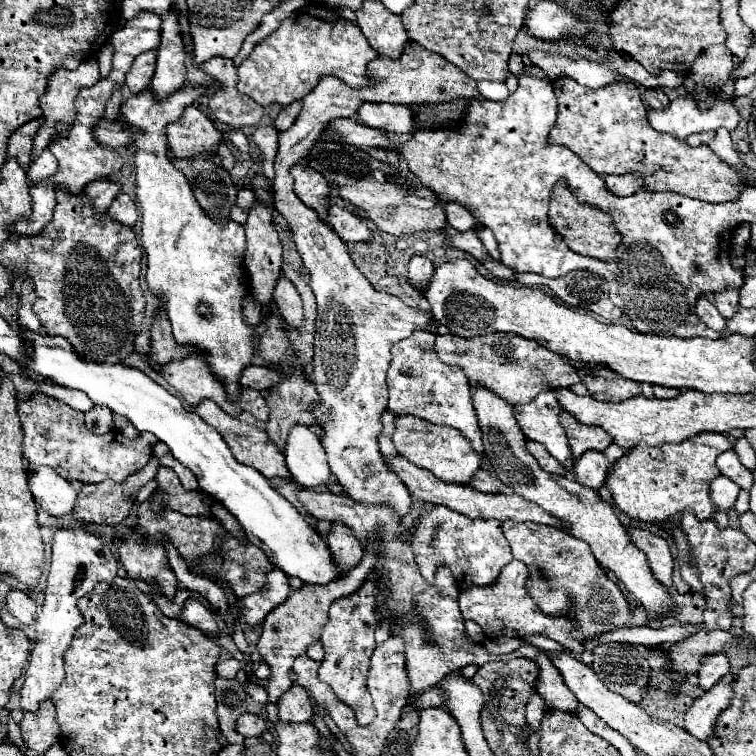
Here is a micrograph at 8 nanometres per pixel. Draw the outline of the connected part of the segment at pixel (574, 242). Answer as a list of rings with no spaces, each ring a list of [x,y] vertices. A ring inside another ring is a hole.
[[[565,181],[557,183],[555,189],[551,191],[549,225],[555,229],[555,233],[559,233],[559,237],[565,241],[565,245],[573,249],[573,253],[593,257],[599,261],[615,259],[615,251],[621,243],[621,233],[617,231],[617,227],[613,225],[609,215],[605,215],[601,209],[591,207],[589,203],[577,201],[577,197],[573,195],[573,191],[569,189],[569,185]]]

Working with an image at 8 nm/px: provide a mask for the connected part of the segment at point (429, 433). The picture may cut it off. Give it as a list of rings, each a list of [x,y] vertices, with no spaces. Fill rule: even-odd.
[[[403,415],[395,419],[395,449],[399,455],[403,455],[407,461],[429,469],[435,477],[439,477],[441,481],[447,483],[469,483],[469,479],[473,479],[475,471],[481,467],[481,455],[477,455],[473,451],[473,447],[469,447],[469,441],[465,439],[465,435],[461,435],[461,431],[453,429],[453,427],[441,427],[441,425],[433,425],[425,419],[413,417],[413,415]]]

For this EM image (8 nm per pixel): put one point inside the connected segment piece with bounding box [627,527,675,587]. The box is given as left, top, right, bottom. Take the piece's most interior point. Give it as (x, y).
(656, 550)

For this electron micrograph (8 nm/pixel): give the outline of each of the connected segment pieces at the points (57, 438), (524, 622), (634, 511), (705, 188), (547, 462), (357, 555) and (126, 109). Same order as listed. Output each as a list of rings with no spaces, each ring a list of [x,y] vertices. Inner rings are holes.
[[[43,393],[21,401],[17,411],[23,425],[23,457],[29,461],[29,465],[53,467],[63,477],[77,479],[81,483],[101,483],[105,479],[113,479],[117,483],[125,481],[129,475],[147,465],[153,447],[159,441],[153,437],[153,433],[143,433],[135,441],[113,431],[95,435],[85,427],[81,411],[75,411],[59,399]]]
[[[513,559],[509,565],[503,567],[501,577],[493,587],[469,587],[461,591],[459,595],[459,607],[461,615],[465,619],[475,621],[483,631],[505,631],[507,635],[531,635],[531,633],[543,633],[551,639],[555,639],[561,645],[581,649],[581,643],[573,639],[573,627],[565,615],[545,615],[537,603],[533,603],[531,595],[527,593],[527,579],[529,571],[527,565]]]
[[[709,431],[693,435],[685,443],[677,445],[637,443],[619,461],[615,461],[603,487],[609,493],[609,503],[619,513],[641,523],[657,523],[665,527],[667,523],[677,521],[679,515],[687,509],[695,511],[697,519],[707,521],[717,513],[715,503],[709,497],[711,481],[721,475],[721,471],[717,471],[715,459],[729,449],[733,449],[733,443],[727,439],[727,435]]]
[[[559,77],[553,81],[553,89],[555,89],[555,97],[559,103],[559,113],[557,113],[557,121],[553,129],[549,131],[549,143],[569,147],[577,157],[581,157],[583,163],[593,167],[593,171],[597,171],[599,175],[641,173],[649,191],[673,191],[673,193],[681,193],[687,197],[709,201],[709,203],[735,201],[741,189],[755,185],[753,181],[747,181],[747,177],[739,169],[719,159],[707,145],[689,147],[683,139],[657,133],[647,121],[645,103],[641,101],[639,89],[633,83],[615,81],[609,87],[589,89],[589,87],[575,83],[569,77]]]
[[[527,441],[527,449],[529,453],[537,459],[537,463],[547,471],[547,473],[555,473],[555,475],[567,475],[565,473],[565,467],[561,467],[561,463],[549,455],[549,451],[541,445],[541,443],[535,443],[535,441]]]
[[[331,523],[331,529],[327,533],[327,541],[329,541],[333,557],[343,573],[351,571],[359,563],[359,559],[363,557],[361,543],[353,535],[353,531],[343,527],[343,523]]]
[[[181,87],[173,95],[169,95],[165,101],[155,101],[151,89],[145,89],[137,95],[131,95],[127,101],[121,103],[121,119],[127,125],[127,129],[139,129],[139,133],[133,133],[133,159],[135,159],[135,173],[137,173],[137,205],[141,211],[141,241],[147,251],[147,283],[149,289],[155,293],[155,297],[163,303],[167,303],[167,315],[173,327],[173,337],[181,345],[195,345],[203,349],[203,359],[211,365],[217,379],[225,385],[229,395],[237,395],[241,389],[239,375],[241,369],[245,369],[253,357],[253,333],[255,327],[245,325],[241,315],[241,301],[249,293],[247,275],[243,269],[243,253],[245,253],[245,225],[229,221],[227,227],[221,227],[213,223],[205,211],[199,207],[185,175],[173,167],[173,161],[169,157],[167,147],[167,125],[175,123],[183,117],[185,107],[195,105],[197,99],[205,93],[203,87]],[[207,305],[213,313],[211,319],[199,315],[197,307]]]

